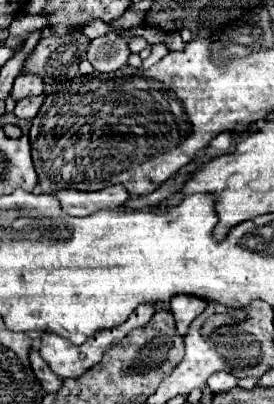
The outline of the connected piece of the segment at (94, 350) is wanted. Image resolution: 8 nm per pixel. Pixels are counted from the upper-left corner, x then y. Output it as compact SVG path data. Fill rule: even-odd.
M138 306L136 312L134 312L124 324L96 332L96 334L94 334L92 338L88 338L88 342L84 342L82 346L76 346L76 344L68 342L66 338L58 336L58 334L48 334L48 332L44 332L44 334L42 334L42 344L40 344L40 356L50 364L52 372L54 372L58 378L62 378L62 380L64 380L64 378L78 378L80 374L84 374L86 370L90 370L94 364L98 364L100 358L104 356L104 352L106 352L108 348L112 348L114 344L118 344L128 332L132 332L134 328L146 326L146 324L150 322L150 318L152 318L154 312L156 312L154 306Z

